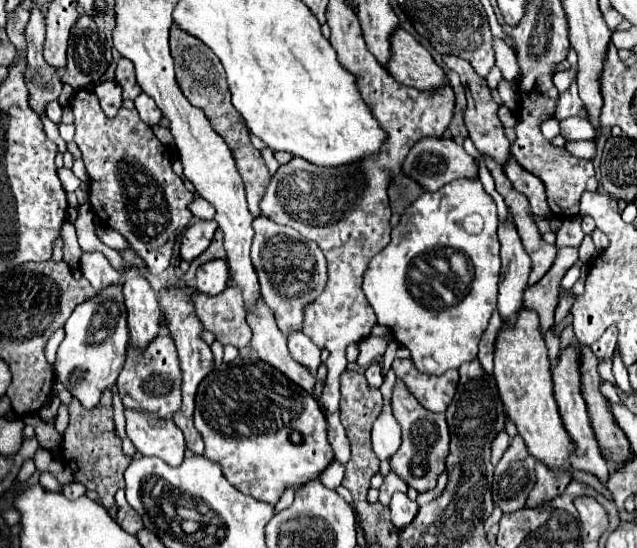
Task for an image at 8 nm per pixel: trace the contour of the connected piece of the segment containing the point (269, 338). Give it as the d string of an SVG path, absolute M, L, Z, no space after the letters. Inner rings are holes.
M261 295L255 301L255 305L249 307L247 323L253 331L251 347L257 351L259 359L263 359L265 363L271 363L281 373L285 373L291 381L295 381L299 387L303 387L305 391L311 393L313 385L315 385L313 375L307 371L307 367L303 367L301 363L295 363L295 359L291 359L291 353L287 349L287 337L279 331L279 327L275 323L275 315L267 307L267 303L263 303Z

